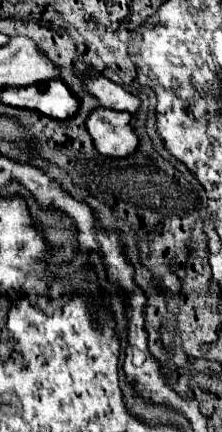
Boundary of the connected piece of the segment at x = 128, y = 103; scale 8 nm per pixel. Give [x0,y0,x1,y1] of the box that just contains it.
[83,76,141,114]

